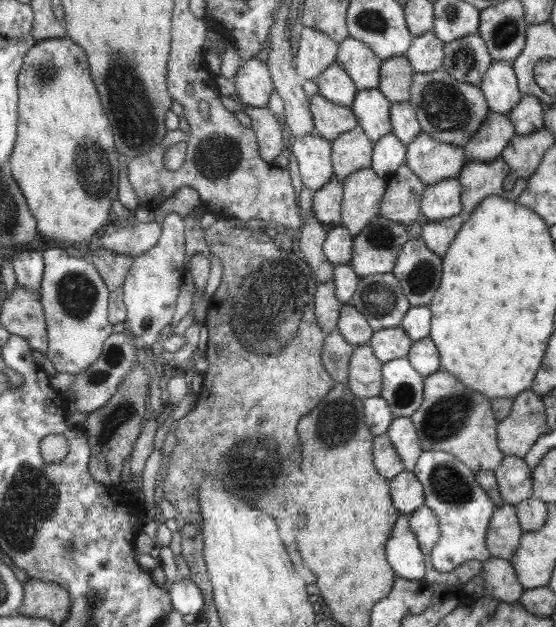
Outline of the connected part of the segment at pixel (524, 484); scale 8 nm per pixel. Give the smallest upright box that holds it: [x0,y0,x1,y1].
[494,456,533,504]

